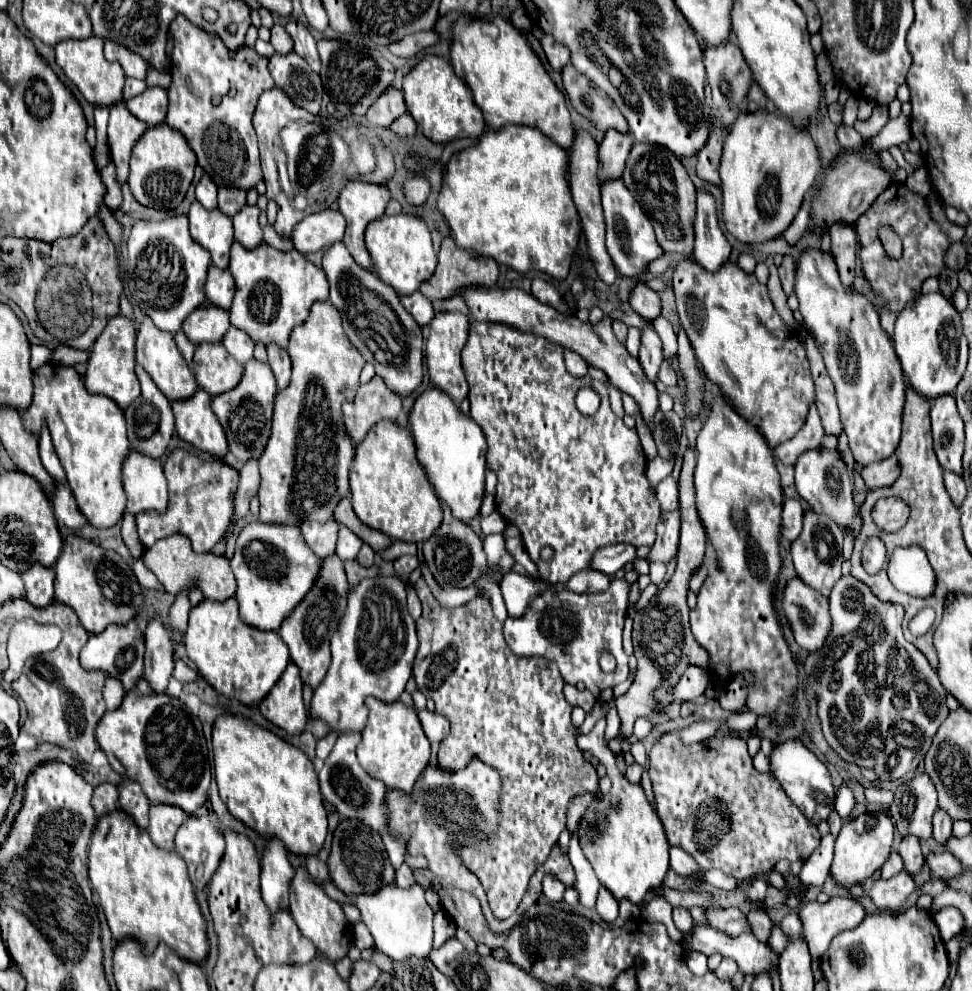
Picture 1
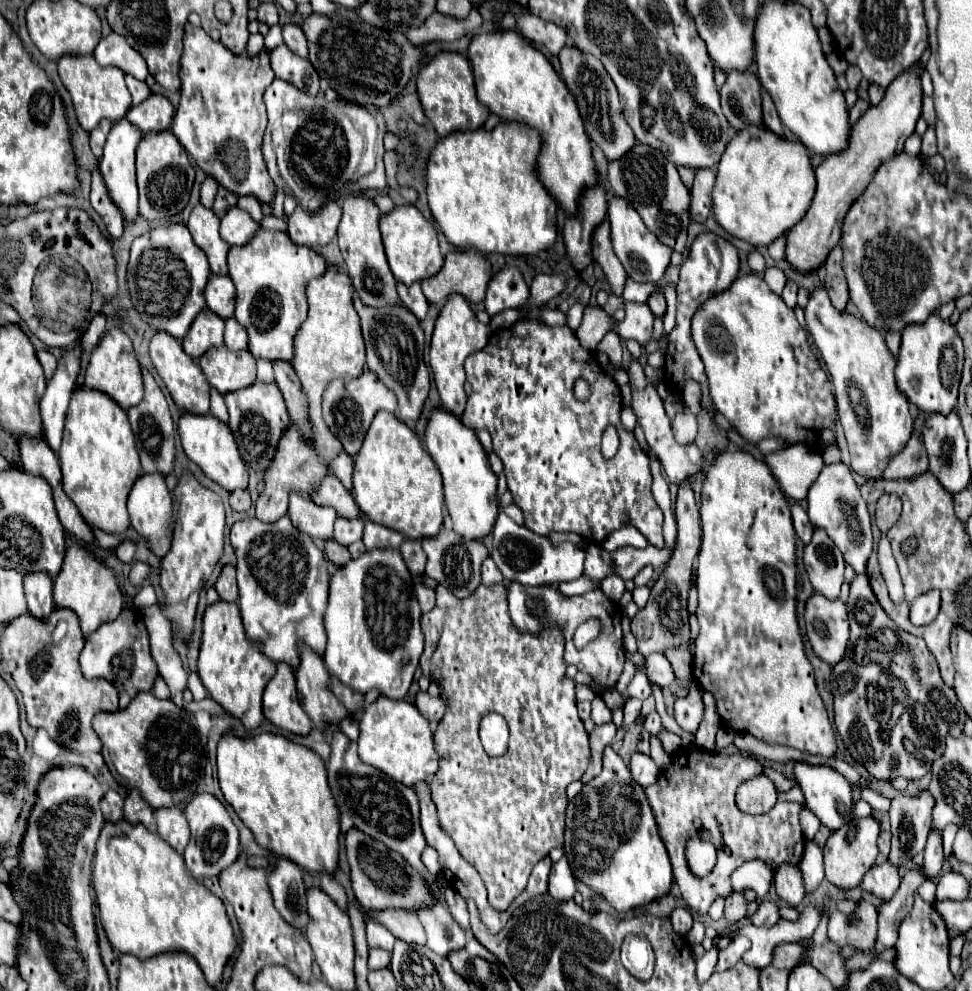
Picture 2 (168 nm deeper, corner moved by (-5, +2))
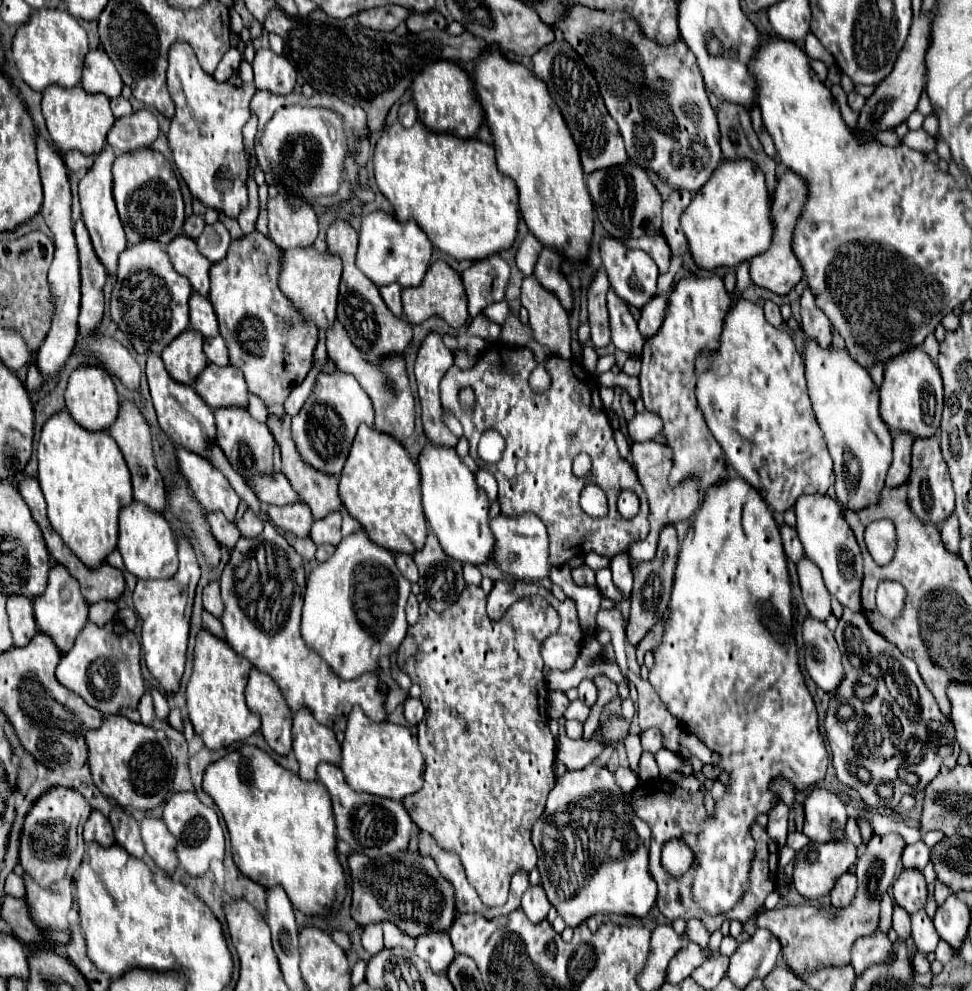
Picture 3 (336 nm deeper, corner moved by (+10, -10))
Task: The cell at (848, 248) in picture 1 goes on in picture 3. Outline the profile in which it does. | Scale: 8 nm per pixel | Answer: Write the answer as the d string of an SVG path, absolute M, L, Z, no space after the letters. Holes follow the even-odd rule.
M807 286L801 294L801 326L807 338L817 338L821 346L831 346L831 322L815 304L815 294Z

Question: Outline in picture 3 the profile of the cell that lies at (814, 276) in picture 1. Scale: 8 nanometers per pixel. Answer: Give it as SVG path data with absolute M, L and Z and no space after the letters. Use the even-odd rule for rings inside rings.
M807 338L805 340L805 350L803 350L803 360L805 360L805 370L807 370L807 388L809 396L813 402L813 412L815 418L825 434L831 458L835 462L835 492L837 500L843 506L863 508L867 504L877 502L877 494L883 490L885 484L885 474L891 466L891 432L885 426L885 422L879 416L879 388L873 384L871 374L867 368L857 364L847 350L837 350L833 346L823 348L817 344L817 340Z

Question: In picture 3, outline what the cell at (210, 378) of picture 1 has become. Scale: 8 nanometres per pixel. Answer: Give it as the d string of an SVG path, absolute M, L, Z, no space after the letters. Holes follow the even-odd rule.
M207 364L207 368L195 378L193 388L211 408L247 406L249 390L245 386L245 378L241 378L241 370L233 366Z

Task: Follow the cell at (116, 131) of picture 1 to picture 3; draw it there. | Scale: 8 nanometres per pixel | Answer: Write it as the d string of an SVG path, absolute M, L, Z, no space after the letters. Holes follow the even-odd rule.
M107 144L105 150L101 150L101 154L95 156L95 164L87 170L87 174L79 182L79 198L81 198L83 222L85 222L87 230L89 230L93 248L95 248L99 260L103 262L105 270L109 274L117 272L117 256L119 256L119 252L123 252L127 248L125 230L123 230L123 224L119 220L117 204L115 204L115 198L113 198L113 174L111 174L113 160L115 160L115 150Z

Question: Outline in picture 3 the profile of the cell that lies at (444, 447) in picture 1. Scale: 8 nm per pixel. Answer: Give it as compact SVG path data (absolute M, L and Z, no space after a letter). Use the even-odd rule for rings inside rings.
M431 442L425 444L419 456L419 472L423 512L445 554L463 564L485 562L493 548L493 534L489 530L489 500L487 494L479 490L475 474L461 462L455 448L433 446Z

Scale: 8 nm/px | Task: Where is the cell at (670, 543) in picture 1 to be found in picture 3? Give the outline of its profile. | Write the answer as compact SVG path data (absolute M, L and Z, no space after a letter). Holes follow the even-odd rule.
M579 566L573 570L573 582L577 586L595 586L595 570L591 570L589 566Z

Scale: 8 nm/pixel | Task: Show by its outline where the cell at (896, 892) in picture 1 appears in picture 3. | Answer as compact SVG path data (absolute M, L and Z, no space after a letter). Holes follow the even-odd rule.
M845 872L831 890L831 902L837 908L847 908L853 904L855 896L857 896L857 878L853 872Z

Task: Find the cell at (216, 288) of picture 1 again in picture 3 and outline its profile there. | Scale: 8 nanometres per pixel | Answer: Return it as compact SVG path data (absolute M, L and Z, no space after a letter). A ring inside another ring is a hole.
M193 292L189 298L189 318L191 318L191 326L197 332L201 332L205 338L213 338L219 334L215 310L209 298L203 298L201 294Z

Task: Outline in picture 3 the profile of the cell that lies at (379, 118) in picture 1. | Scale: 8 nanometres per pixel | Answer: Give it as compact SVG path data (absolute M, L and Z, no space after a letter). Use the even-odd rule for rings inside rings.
M413 102L401 104L401 108L399 108L399 122L401 122L405 128L411 128L411 126L417 122L417 112L415 112Z

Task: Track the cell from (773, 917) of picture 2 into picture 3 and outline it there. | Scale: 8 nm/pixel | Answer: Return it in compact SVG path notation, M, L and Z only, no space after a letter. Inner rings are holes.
M887 834L887 836L873 836L869 840L867 850L859 856L855 876L859 880L857 900L849 908L831 908L823 912L813 906L787 906L765 910L755 918L757 928L771 930L783 944L783 956L789 968L799 968L799 958L819 958L823 966L845 966L849 964L849 952L857 938L869 936L875 932L879 922L879 900L881 894L889 890L895 880L895 868L901 862L901 854L905 850L905 840L901 834ZM821 930L821 932L819 932ZM807 932L817 934L807 934Z

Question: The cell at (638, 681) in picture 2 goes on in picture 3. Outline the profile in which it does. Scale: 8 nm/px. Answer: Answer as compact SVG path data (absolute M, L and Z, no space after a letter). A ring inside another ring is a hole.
M583 680L577 690L579 690L579 700L585 702L589 708L593 708L597 702L597 696L599 696L599 690L593 684L593 680Z

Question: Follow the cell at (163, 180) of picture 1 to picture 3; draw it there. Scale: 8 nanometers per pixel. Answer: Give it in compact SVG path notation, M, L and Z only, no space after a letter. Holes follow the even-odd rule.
M153 148L117 154L113 164L113 196L119 218L131 244L143 240L157 240L167 246L183 226L183 198L175 172L165 156ZM171 172L171 176L169 176Z

